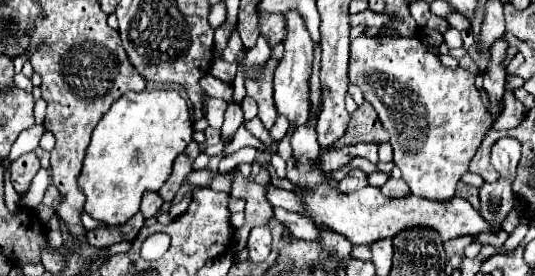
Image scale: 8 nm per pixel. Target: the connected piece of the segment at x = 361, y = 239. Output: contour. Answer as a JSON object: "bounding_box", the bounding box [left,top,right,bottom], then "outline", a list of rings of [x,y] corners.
{"bounding_box":[301,185,493,245],"outline":[[[319,185],[313,189],[305,189],[301,199],[307,205],[307,217],[311,217],[317,225],[325,223],[333,231],[345,235],[353,245],[369,245],[373,241],[395,237],[395,233],[409,227],[431,227],[441,233],[443,241],[461,237],[461,235],[477,235],[493,231],[493,225],[485,221],[467,199],[453,197],[451,201],[427,201],[425,197],[415,197],[413,193],[405,197],[387,197],[379,187],[363,187],[355,193],[341,193],[335,187]]]}

